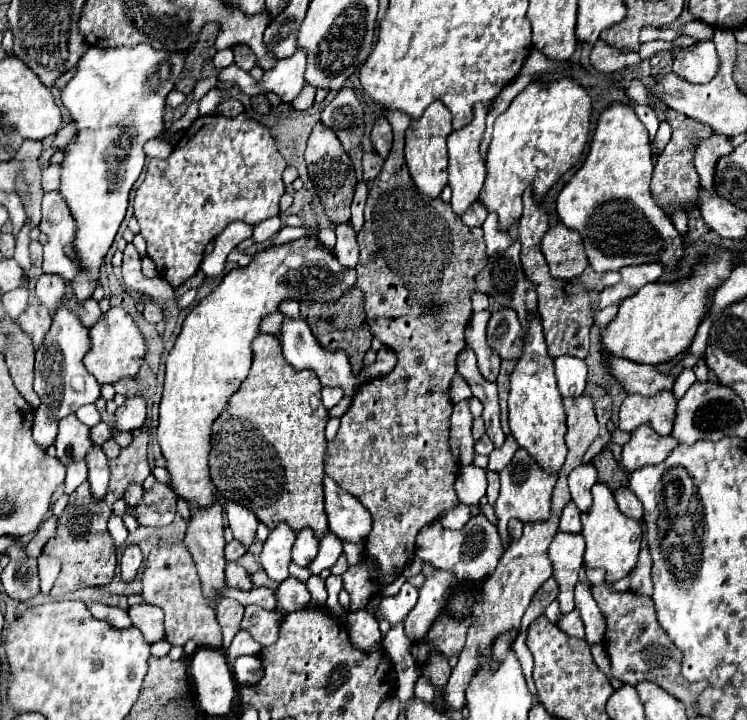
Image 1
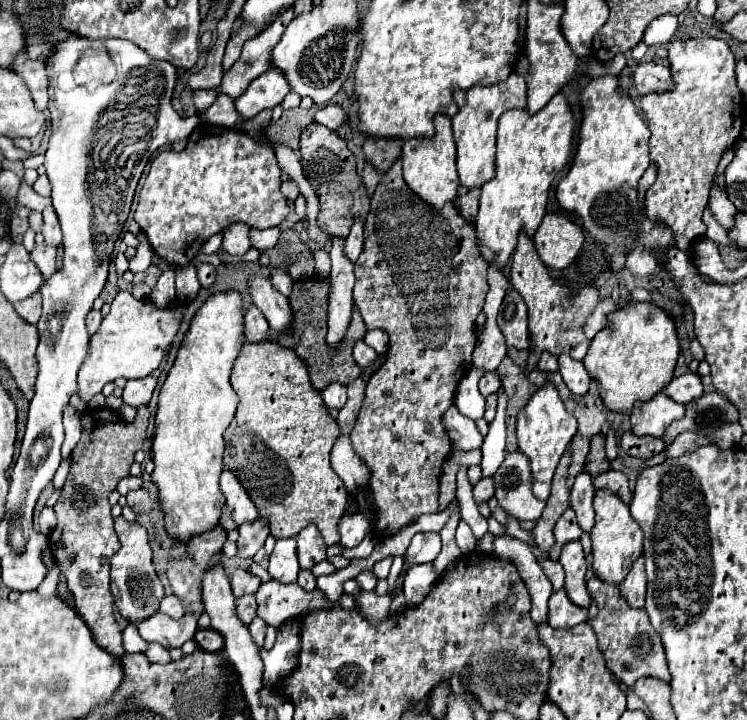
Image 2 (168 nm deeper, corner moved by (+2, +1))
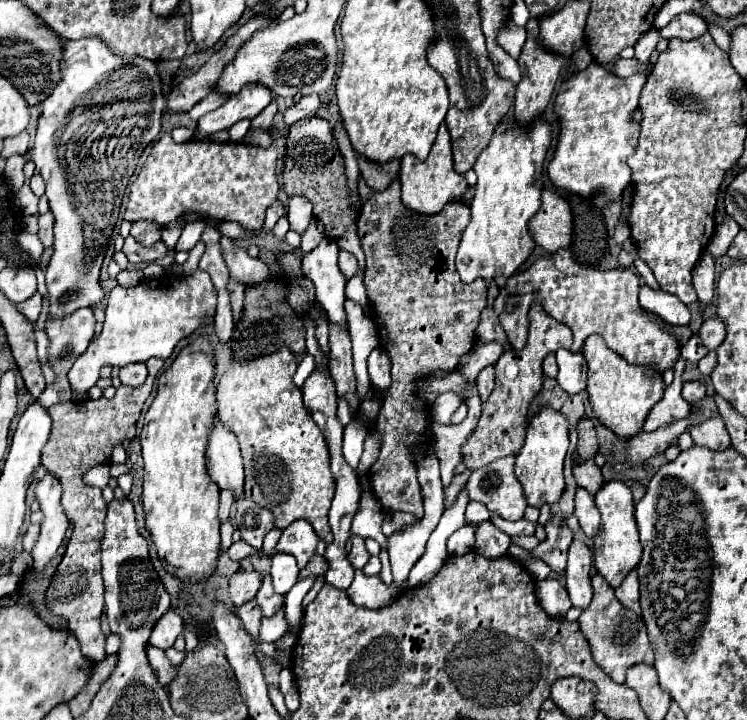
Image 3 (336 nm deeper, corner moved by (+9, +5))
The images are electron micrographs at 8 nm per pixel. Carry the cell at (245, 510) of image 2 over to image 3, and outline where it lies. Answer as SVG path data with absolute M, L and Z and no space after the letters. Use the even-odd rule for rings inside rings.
M219 420L209 438L207 446L207 474L221 490L231 490L233 498L239 500L243 490L243 460L239 454L237 438L225 430Z

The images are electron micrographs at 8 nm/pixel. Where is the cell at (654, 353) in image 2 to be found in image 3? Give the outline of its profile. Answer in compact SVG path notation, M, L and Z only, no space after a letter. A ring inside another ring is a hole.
M589 336L583 344L581 354L585 356L587 366L589 366L587 392L589 392L589 402L593 406L595 416L601 420L601 424L611 428L617 436L631 438L639 434L649 410L663 396L665 382L663 382L661 372L647 366L629 364L625 358L605 348L605 342L601 336Z

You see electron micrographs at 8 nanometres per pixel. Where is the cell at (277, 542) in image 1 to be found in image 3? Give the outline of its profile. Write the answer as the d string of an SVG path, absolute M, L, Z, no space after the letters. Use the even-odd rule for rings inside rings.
M275 552L271 556L273 564L271 564L271 578L273 578L273 586L277 594L287 594L289 588L297 582L297 574L299 574L299 566L293 560L293 556L285 554L285 552Z

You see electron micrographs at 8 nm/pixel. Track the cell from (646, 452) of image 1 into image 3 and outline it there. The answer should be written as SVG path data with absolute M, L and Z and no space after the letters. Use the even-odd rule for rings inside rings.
M713 416L697 426L691 426L687 432L691 434L697 446L705 446L709 450L725 450L731 446L731 440L721 416Z

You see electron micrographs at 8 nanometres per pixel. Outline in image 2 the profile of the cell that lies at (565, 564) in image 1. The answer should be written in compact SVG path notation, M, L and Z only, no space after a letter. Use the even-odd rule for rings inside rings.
M578 540L570 542L568 546L562 548L562 556L560 556L560 564L566 570L566 584L564 590L568 592L568 598L582 608L590 608L592 598L590 592L586 590L586 568L588 562L584 558L582 552L582 544Z

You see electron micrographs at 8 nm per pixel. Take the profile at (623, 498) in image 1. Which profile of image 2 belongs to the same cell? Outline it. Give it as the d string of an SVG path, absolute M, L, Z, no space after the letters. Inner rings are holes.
M606 470L602 474L598 474L594 480L592 480L594 488L600 490L600 488L610 488L616 496L620 496L626 504L630 502L630 490L628 490L628 478L622 474L622 472L616 472L616 470Z

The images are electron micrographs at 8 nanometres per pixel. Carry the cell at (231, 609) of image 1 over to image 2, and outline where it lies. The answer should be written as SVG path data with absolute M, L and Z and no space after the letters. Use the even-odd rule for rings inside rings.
M252 594L236 600L236 612L244 624L250 624L256 618L256 606L258 604L256 604L256 598Z

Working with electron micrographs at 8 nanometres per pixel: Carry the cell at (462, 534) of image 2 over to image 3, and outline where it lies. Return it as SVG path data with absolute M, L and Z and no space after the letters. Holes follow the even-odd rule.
M463 526L463 528L459 528L457 532L453 532L451 534L451 538L449 538L449 542L447 542L447 550L449 550L449 554L455 554L455 556L459 556L459 554L465 554L465 552L471 552L473 550L473 544L475 544L475 534L473 534L475 530L473 530L473 526Z

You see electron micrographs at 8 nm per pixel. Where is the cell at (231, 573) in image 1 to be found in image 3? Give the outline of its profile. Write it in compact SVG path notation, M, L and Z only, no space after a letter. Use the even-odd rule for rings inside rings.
M239 570L231 576L229 580L229 592L231 592L231 604L237 608L241 604L245 604L247 600L253 600L257 590L261 586L261 576L259 572L247 572L247 570Z

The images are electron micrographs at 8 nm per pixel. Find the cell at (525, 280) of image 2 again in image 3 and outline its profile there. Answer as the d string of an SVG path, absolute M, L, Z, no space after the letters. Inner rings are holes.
M535 294L535 300L529 310L529 338L525 348L503 354L501 360L497 360L495 364L495 390L491 392L489 400L483 404L479 424L463 446L463 454L465 454L463 462L467 464L467 468L477 470L497 458L519 452L525 438L525 416L527 416L529 402L541 390L541 384L543 384L541 362L549 352L557 352L559 348L571 350L571 344L573 344L571 328L567 324L553 320L541 308L541 302Z

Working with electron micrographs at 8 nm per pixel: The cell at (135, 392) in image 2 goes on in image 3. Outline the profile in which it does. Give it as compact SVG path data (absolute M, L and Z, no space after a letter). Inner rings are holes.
M129 364L121 368L119 378L123 386L141 386L147 380L147 366L145 364Z

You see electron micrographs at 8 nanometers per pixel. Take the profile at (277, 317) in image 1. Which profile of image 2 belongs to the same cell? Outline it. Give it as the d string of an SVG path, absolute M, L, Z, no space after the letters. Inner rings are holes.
M250 306L244 314L244 342L262 342L268 336L268 322L264 320L264 314L256 308Z

